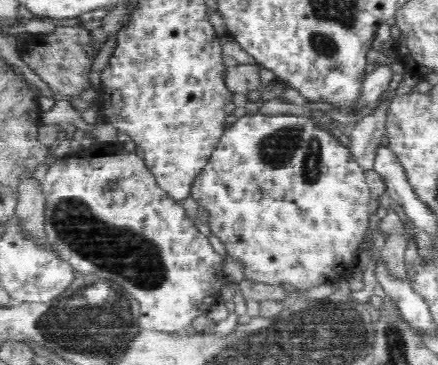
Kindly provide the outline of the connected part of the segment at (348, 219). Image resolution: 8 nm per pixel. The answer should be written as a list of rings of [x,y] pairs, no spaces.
[[[257,111],[255,114],[246,114],[243,118],[239,118],[233,123],[233,126],[229,126],[222,132],[217,148],[214,148],[205,168],[201,169],[193,181],[190,196],[198,206],[203,206],[209,212],[209,233],[217,236],[225,244],[228,256],[242,264],[247,280],[282,285],[293,290],[304,290],[321,286],[321,284],[346,281],[354,271],[358,271],[356,259],[360,252],[359,246],[369,228],[369,202],[371,202],[372,196],[370,185],[366,182],[365,171],[356,163],[349,148],[335,139],[322,122],[314,120],[307,113],[293,114],[289,112],[267,116],[261,111]]]

